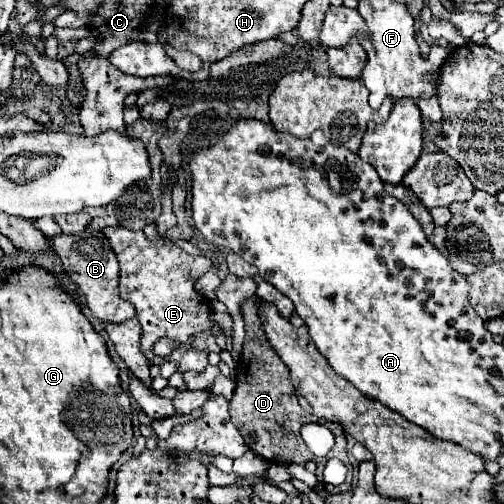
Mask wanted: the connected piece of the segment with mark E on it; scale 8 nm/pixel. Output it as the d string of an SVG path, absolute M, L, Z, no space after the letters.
M106 227L104 229L118 261L120 261L120 297L128 299L136 307L136 317L142 325L142 339L140 349L144 357L160 365L162 359L152 353L152 343L158 337L170 337L182 343L166 361L174 361L176 365L184 365L186 371L202 371L208 365L208 353L194 351L188 345L188 339L192 335L204 333L212 329L212 323L208 319L208 299L204 299L196 289L194 283L198 277L202 277L212 261L204 255L188 255L174 243L162 243L162 241L148 241L142 231L132 231L124 227Z

